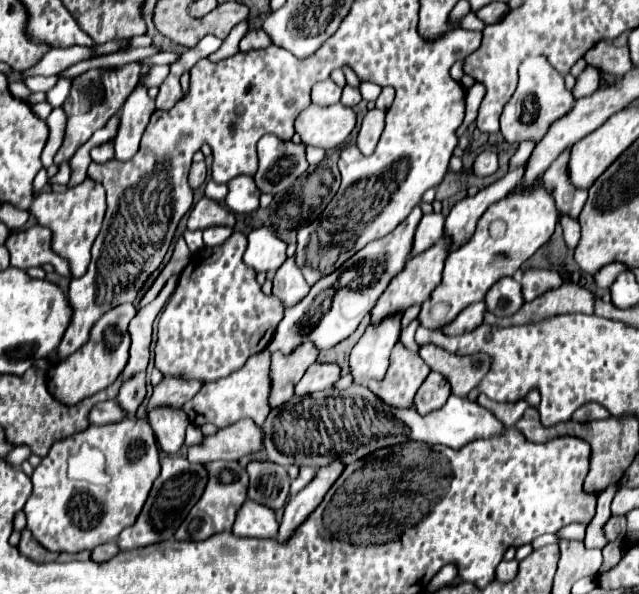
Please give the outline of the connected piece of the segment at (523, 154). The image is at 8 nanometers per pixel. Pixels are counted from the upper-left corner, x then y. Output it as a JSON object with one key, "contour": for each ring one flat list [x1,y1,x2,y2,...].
{"contour":[[523,140,523,142,519,144,519,148,517,148,517,152,515,152,515,154,513,154,513,158,511,158,511,166,513,166,513,168,523,166,523,162,529,158,529,154,531,154,533,146,535,146,535,142,533,142,533,140]]}

